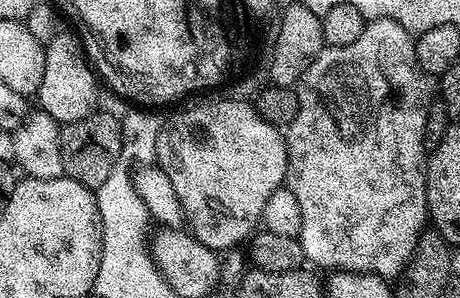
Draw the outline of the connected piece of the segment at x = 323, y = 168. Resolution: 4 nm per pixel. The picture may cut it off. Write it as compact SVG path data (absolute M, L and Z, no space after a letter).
M375 18L366 21L363 32L359 32L359 40L346 46L330 46L322 50L314 62L307 68L295 89L299 108L295 112L295 120L287 127L285 147L289 153L287 164L287 187L294 193L302 212L302 228L300 232L301 247L306 259L314 267L322 266L325 272L344 272L346 274L373 274L376 278L393 280L396 274L404 275L408 264L417 251L417 241L421 239L427 226L427 207L425 205L425 168L427 165L427 147L425 129L427 128L427 112L431 95L429 95L430 79L421 71L417 62L417 44L414 35L404 30L395 20Z

